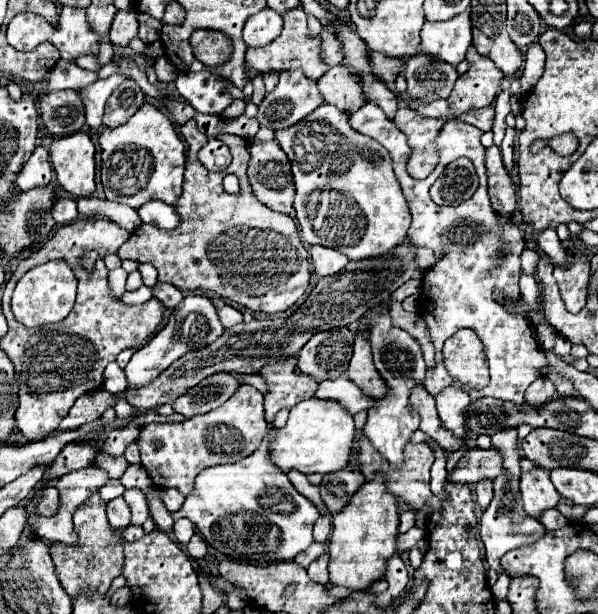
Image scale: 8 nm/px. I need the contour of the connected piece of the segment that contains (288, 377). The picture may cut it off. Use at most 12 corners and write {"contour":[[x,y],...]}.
{"contour":[[289,359],[261,369],[267,423],[315,395],[317,381]]}

